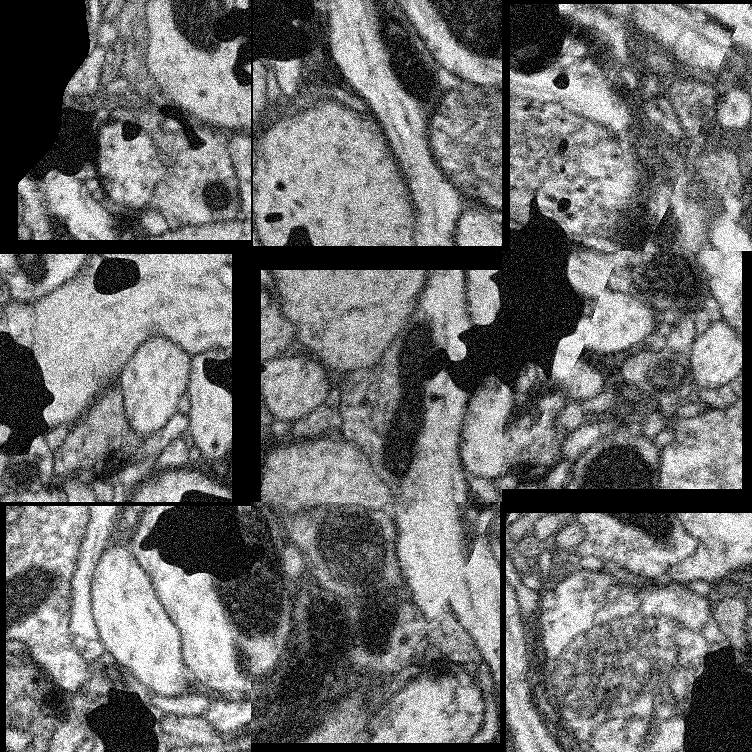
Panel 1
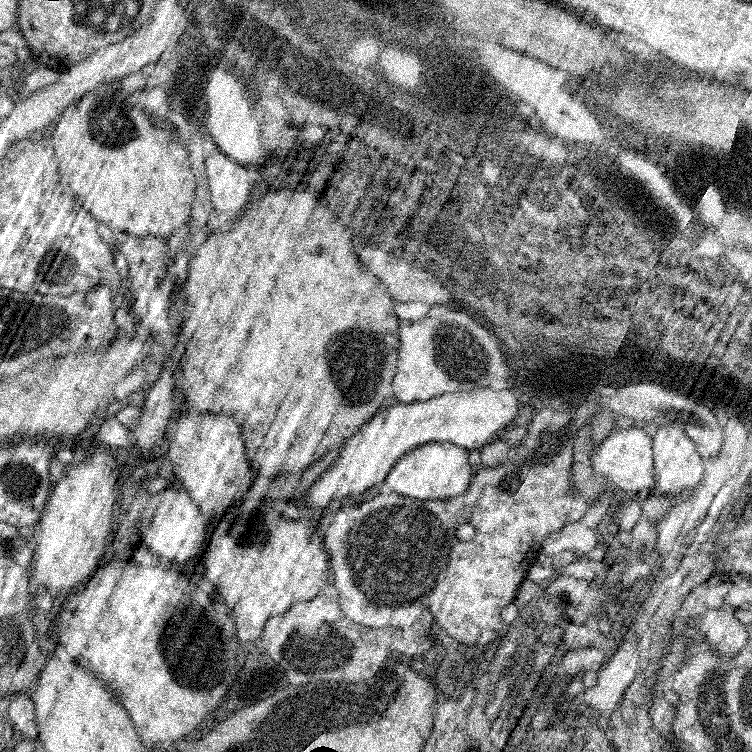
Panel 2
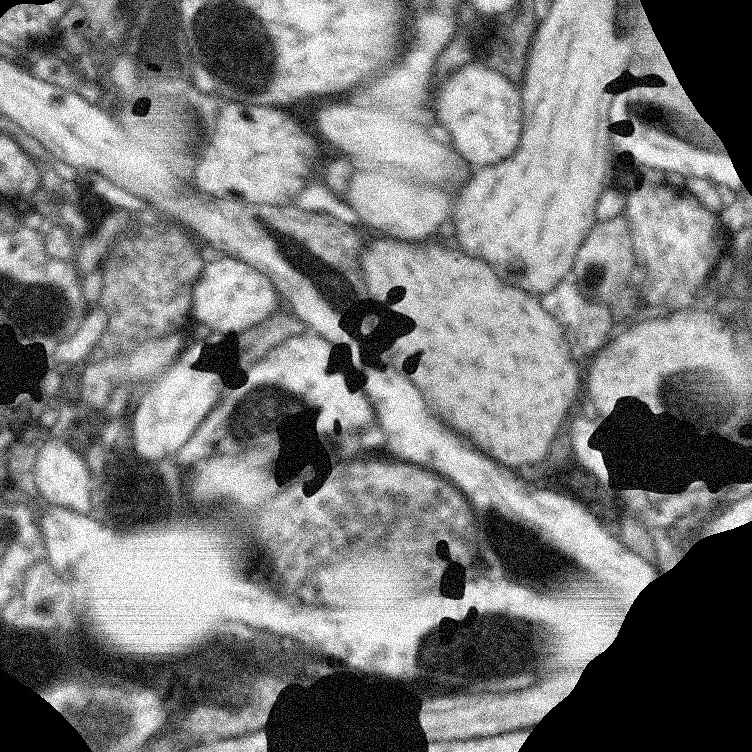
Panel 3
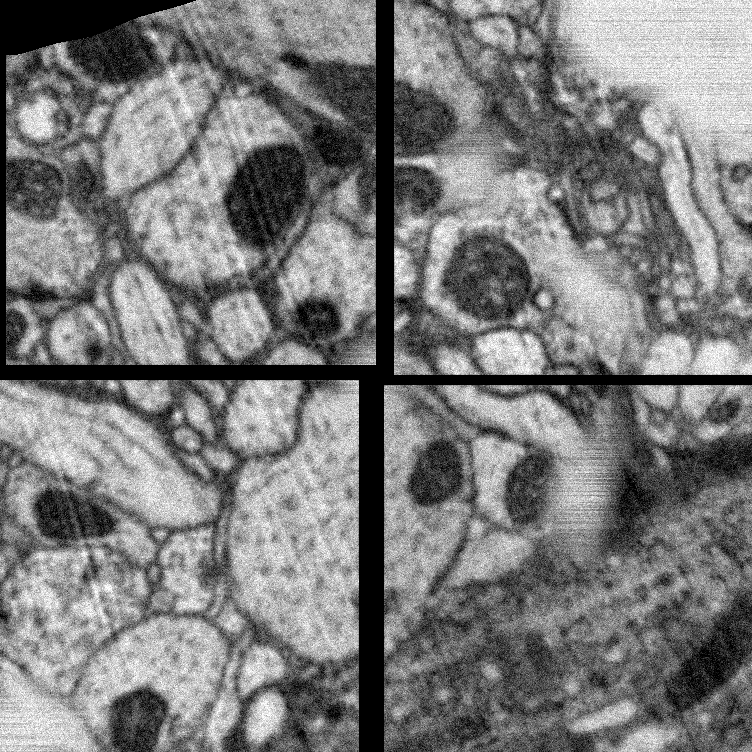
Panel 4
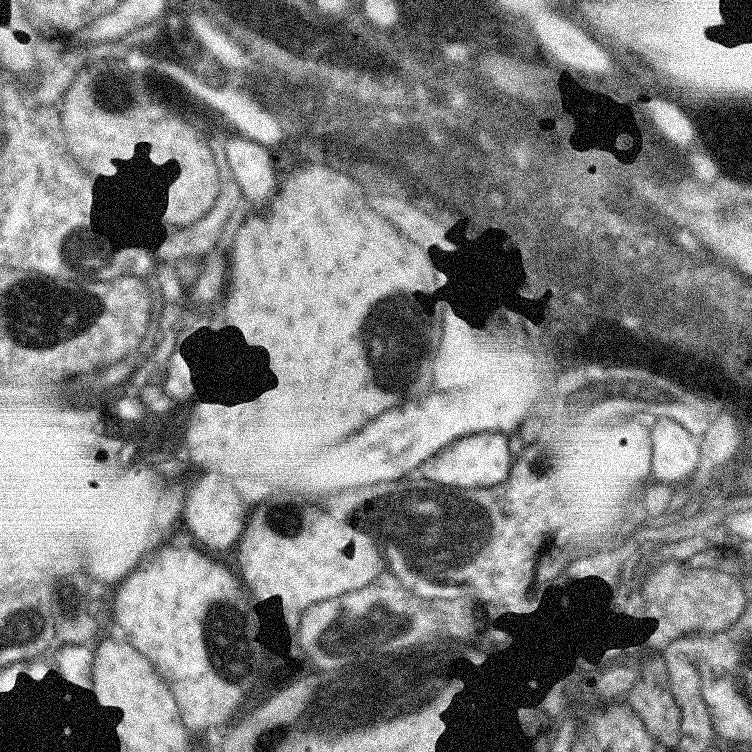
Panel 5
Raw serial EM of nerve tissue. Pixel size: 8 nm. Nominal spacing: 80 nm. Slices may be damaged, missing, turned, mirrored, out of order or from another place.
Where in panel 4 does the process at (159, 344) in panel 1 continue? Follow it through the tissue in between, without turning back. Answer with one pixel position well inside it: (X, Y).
(148, 319)

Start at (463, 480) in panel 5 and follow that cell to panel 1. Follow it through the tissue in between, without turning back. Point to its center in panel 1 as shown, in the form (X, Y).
(497, 434)

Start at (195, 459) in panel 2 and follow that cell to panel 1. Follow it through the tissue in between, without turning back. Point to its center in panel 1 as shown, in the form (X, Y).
(294, 387)

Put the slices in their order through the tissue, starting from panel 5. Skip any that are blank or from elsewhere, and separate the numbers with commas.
5, 2, 4, 3, 1

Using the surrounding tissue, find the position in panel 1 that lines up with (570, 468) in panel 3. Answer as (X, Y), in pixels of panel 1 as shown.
(318, 78)

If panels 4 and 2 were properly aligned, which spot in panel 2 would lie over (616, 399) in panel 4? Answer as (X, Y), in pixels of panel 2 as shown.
(582, 426)

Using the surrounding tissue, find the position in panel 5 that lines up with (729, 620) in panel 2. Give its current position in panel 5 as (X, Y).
(723, 585)

